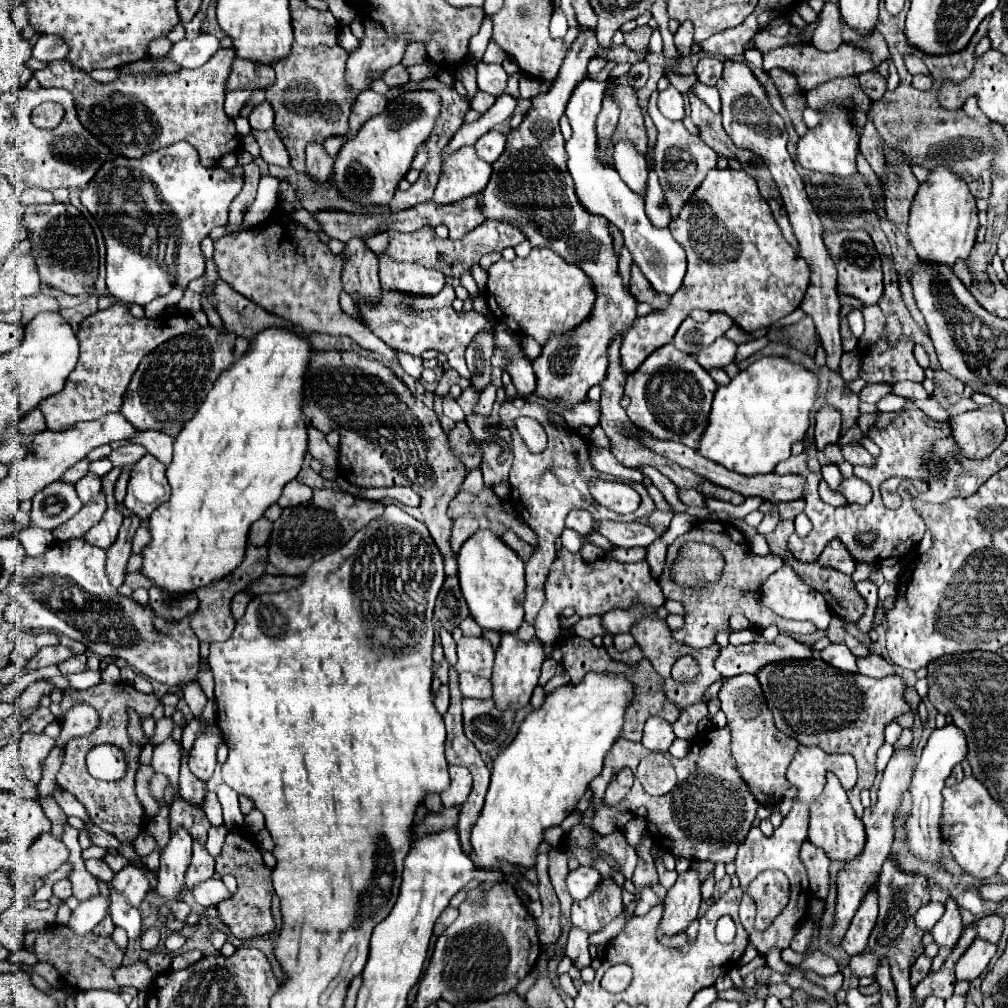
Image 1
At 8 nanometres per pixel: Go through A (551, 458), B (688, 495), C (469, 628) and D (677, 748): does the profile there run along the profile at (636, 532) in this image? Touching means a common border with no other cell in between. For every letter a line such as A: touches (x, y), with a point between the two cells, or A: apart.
A: touches (614, 520)
B: apart
C: apart
D: apart

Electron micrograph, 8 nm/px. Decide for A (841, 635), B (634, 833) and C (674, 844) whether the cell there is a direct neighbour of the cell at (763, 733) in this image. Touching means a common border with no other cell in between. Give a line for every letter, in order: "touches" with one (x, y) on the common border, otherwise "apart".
A: apart
B: apart
C: touches (737, 771)

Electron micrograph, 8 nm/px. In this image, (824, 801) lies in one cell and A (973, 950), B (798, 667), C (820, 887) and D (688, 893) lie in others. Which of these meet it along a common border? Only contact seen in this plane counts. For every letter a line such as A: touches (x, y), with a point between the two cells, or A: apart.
A: apart
B: touches (855, 812)
C: touches (820, 848)
D: apart

